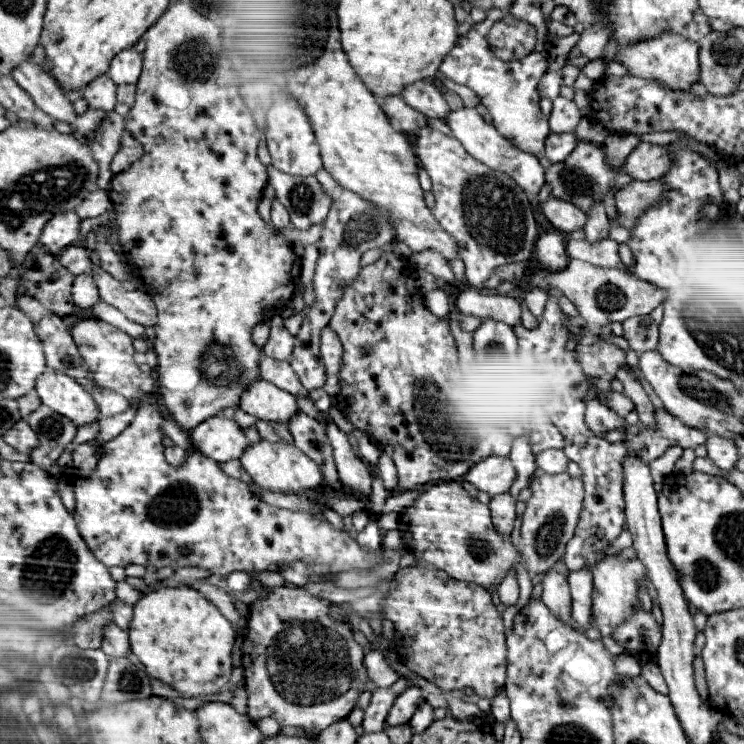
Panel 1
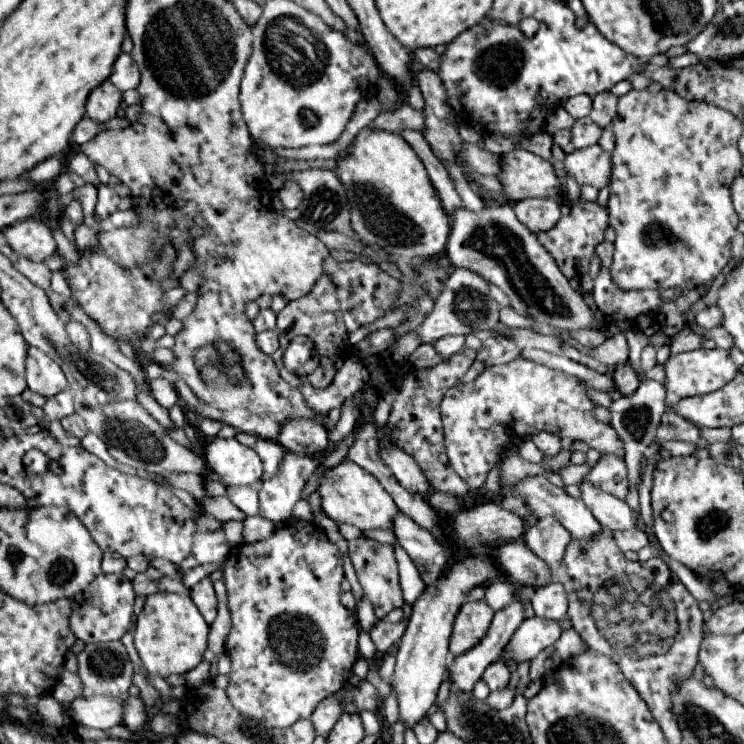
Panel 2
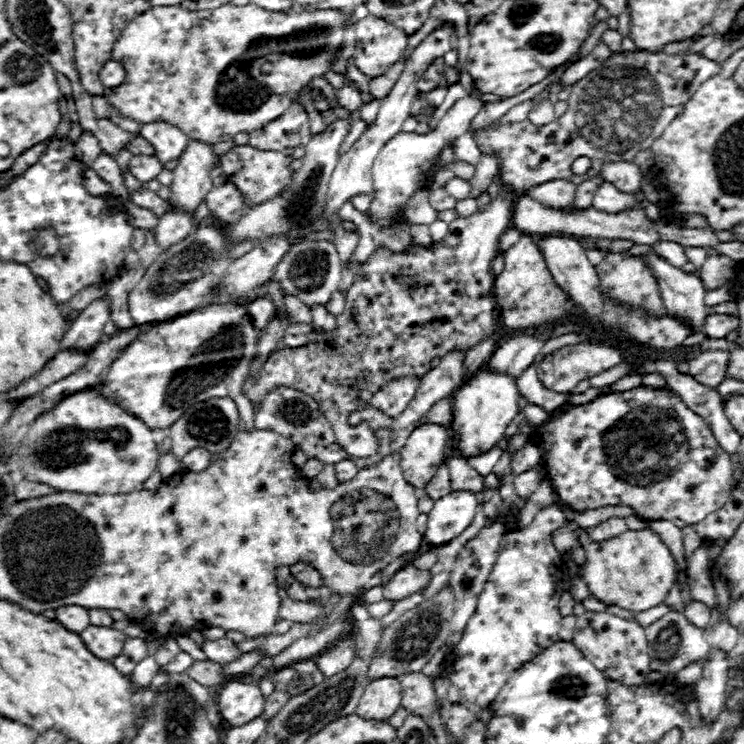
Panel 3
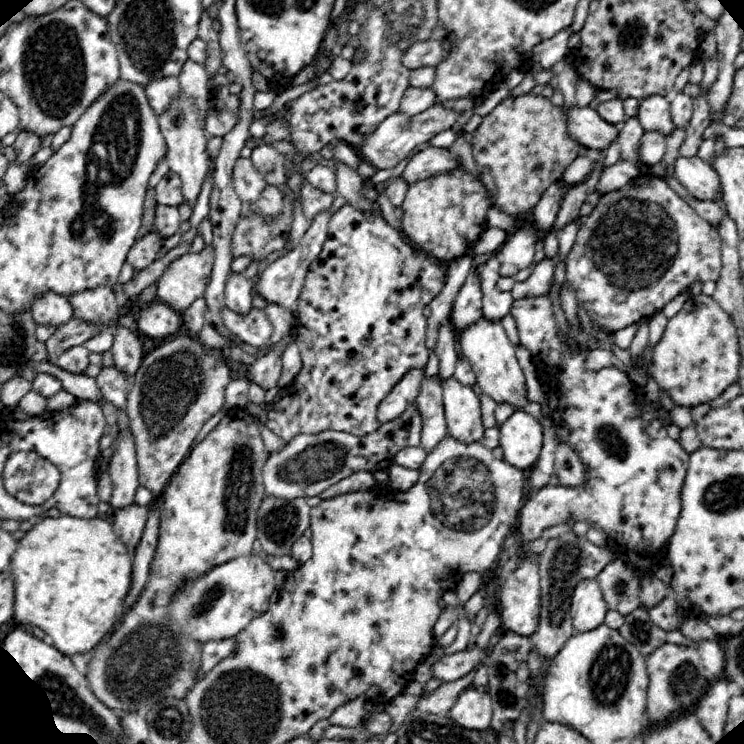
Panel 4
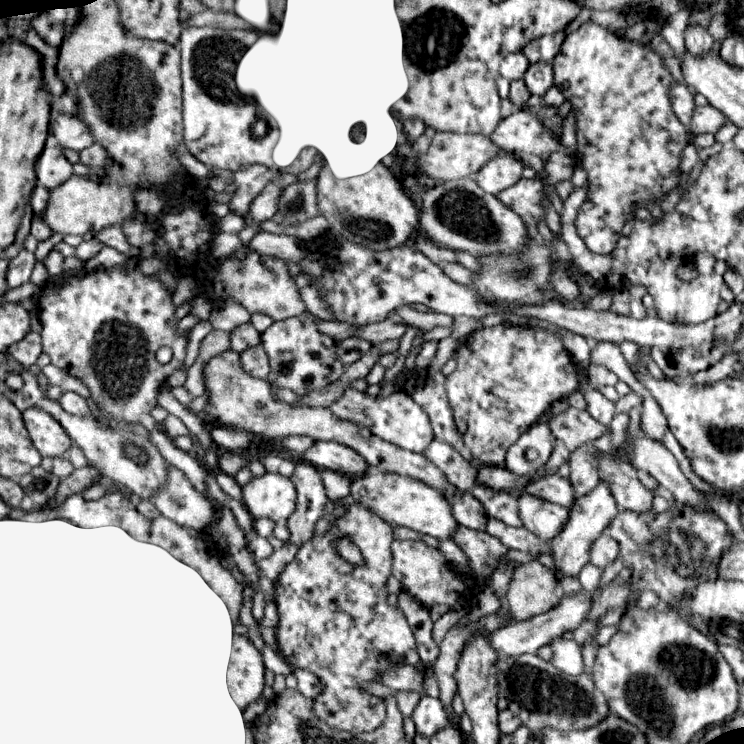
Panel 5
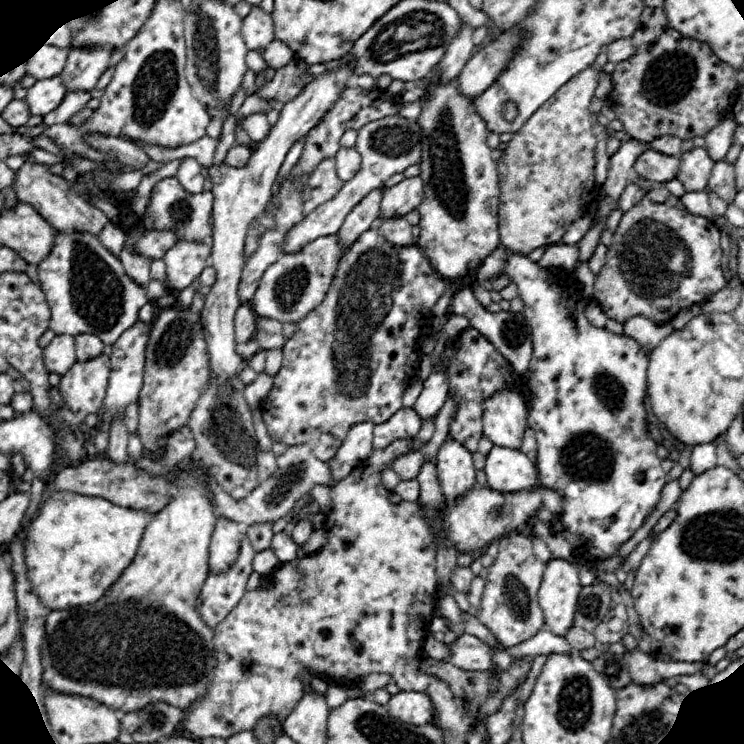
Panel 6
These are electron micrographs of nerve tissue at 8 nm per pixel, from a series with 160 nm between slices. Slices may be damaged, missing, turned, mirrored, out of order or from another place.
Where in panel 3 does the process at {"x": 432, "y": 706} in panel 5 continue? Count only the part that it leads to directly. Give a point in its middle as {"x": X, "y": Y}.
{"x": 743, "y": 412}

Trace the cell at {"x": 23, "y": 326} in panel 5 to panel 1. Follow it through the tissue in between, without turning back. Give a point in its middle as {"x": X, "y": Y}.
{"x": 64, "y": 230}

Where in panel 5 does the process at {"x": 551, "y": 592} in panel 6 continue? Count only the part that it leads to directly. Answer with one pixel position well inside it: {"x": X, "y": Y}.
{"x": 50, "y": 435}

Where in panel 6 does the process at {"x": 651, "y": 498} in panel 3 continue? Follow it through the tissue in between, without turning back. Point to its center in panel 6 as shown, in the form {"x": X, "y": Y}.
{"x": 662, "y": 259}

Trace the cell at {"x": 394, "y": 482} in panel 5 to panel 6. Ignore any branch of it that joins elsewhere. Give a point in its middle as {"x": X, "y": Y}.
{"x": 504, "y": 413}

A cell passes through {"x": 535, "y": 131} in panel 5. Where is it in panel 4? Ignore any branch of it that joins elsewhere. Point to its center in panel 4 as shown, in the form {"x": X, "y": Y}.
{"x": 50, "y": 308}

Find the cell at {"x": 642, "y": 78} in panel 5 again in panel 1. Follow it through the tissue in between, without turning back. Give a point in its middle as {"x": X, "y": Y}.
{"x": 711, "y": 322}

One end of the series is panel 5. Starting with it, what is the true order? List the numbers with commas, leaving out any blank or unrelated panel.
5, 2, 3, 4, 1, 6

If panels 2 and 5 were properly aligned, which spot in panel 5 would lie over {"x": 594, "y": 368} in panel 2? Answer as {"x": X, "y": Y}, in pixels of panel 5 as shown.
{"x": 588, "y": 321}

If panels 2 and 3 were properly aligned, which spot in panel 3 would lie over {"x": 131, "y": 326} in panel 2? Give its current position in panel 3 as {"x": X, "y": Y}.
{"x": 326, "y": 613}

